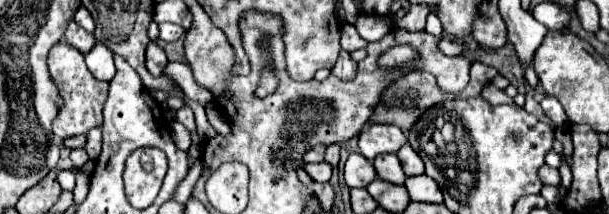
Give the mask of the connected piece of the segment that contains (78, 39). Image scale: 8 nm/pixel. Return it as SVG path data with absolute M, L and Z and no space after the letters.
M70 22L64 34L64 40L68 44L72 44L74 48L78 48L82 54L88 54L90 48L96 44L96 38L92 34L88 34L82 26L78 26L76 22Z

